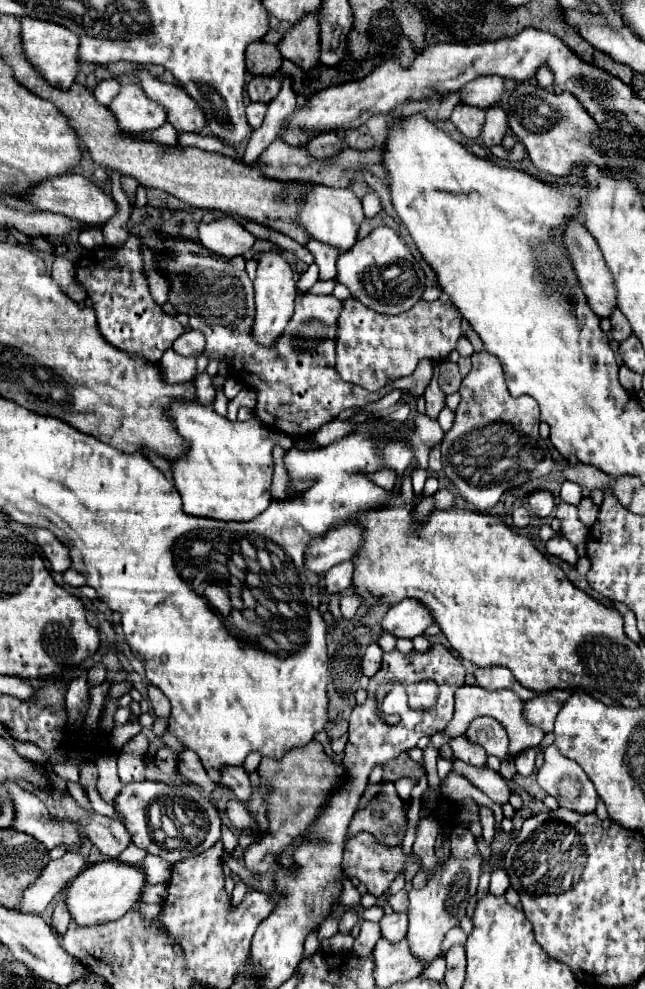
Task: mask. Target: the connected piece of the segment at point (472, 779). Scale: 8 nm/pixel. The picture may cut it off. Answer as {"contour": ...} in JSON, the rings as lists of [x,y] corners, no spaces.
{"contour":[[[452,760],[452,772],[464,776],[472,786],[480,788],[488,798],[492,798],[496,804],[506,804],[510,802],[510,796],[514,790],[508,786],[508,782],[492,768],[484,766],[470,766],[464,764],[462,760]]]}

